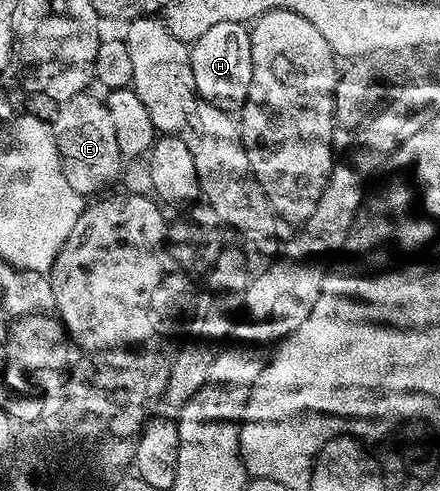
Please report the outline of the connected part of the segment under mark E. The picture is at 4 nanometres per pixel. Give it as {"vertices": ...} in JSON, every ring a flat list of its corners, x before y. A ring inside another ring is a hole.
{"vertices":[[91,92,76,94,59,104,55,117,52,117,52,132,55,145,59,151,60,164,65,174,66,181,75,192,85,197,92,193,102,193,108,185,118,177,124,156,118,149,115,140,114,125,111,122,109,110,106,109,100,97]]}

